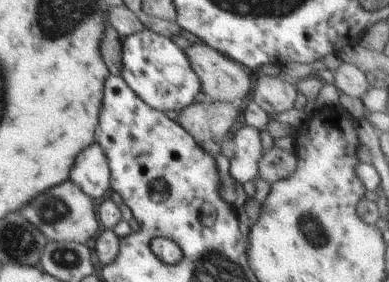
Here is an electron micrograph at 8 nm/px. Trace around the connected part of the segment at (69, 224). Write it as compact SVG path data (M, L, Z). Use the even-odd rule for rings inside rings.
M70 180L58 184L39 196L27 202L21 208L21 216L31 222L37 230L40 230L49 241L59 242L78 242L81 244L90 244L94 240L99 222L97 222L96 203L94 199L83 194Z

